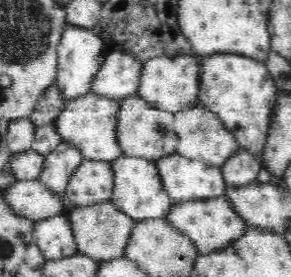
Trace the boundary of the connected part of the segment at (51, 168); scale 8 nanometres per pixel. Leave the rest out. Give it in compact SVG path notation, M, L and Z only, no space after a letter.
M62 140L58 147L54 148L54 151L50 151L44 156L44 167L37 179L42 180L54 192L64 196L63 192L71 175L83 160L81 150L76 144Z

